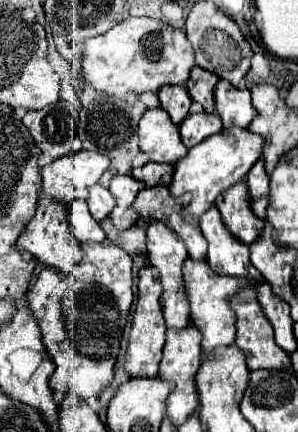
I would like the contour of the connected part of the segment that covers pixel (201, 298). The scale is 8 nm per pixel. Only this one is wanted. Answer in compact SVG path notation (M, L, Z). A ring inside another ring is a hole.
M193 258L185 260L183 278L191 304L191 320L203 334L203 360L205 360L213 348L229 346L235 342L235 312L227 306L227 298L231 298L235 290L251 286L251 282L243 282L243 278L223 278L219 274L211 274L211 266L207 266L207 260L197 262Z

